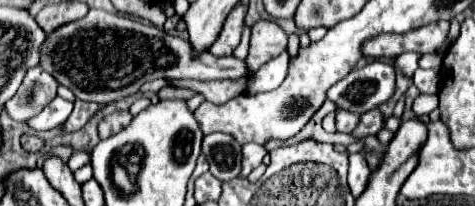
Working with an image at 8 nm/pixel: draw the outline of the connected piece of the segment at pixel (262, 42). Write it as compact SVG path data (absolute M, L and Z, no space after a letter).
M257 20L251 26L249 54L245 58L245 64L251 70L251 74L255 74L265 62L279 56L285 48L287 48L285 30L273 20Z

